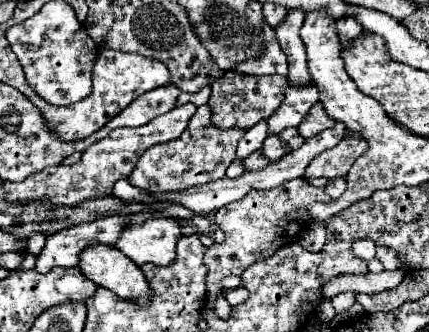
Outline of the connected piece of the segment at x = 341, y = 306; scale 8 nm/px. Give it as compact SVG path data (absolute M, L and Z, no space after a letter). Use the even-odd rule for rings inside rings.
M350 291L340 293L340 295L332 297L332 305L334 305L334 311L336 311L336 315L340 315L340 313L346 313L346 311L348 311L348 309L355 302L356 302L356 294Z

